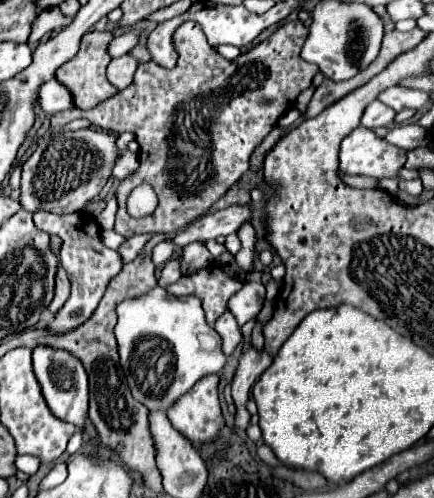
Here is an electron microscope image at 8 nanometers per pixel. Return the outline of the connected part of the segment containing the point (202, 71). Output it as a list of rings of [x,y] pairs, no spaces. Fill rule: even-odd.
[[[188,21],[180,25],[174,33],[174,45],[178,51],[178,63],[174,69],[162,69],[156,63],[140,63],[132,85],[118,91],[114,97],[98,103],[88,111],[72,107],[66,111],[58,111],[54,113],[54,117],[50,117],[52,127],[62,127],[74,119],[86,117],[94,123],[94,127],[100,127],[110,133],[134,133],[140,145],[140,169],[126,181],[122,181],[116,189],[116,233],[120,233],[126,239],[140,233],[176,233],[200,215],[204,215],[210,209],[210,205],[216,203],[242,177],[242,173],[250,167],[250,155],[254,153],[254,147],[258,147],[258,143],[262,143],[262,139],[276,127],[280,115],[294,107],[296,97],[312,85],[312,79],[318,73],[316,65],[306,63],[300,57],[306,37],[308,29],[302,25],[302,21],[290,21],[278,27],[260,45],[242,53],[234,61],[228,61],[206,43],[202,29],[196,23]],[[264,99],[270,99],[270,103],[264,105]],[[142,183],[148,183],[156,191],[158,207],[154,209],[154,213],[142,219],[134,219],[126,211],[126,199],[130,191]]]

